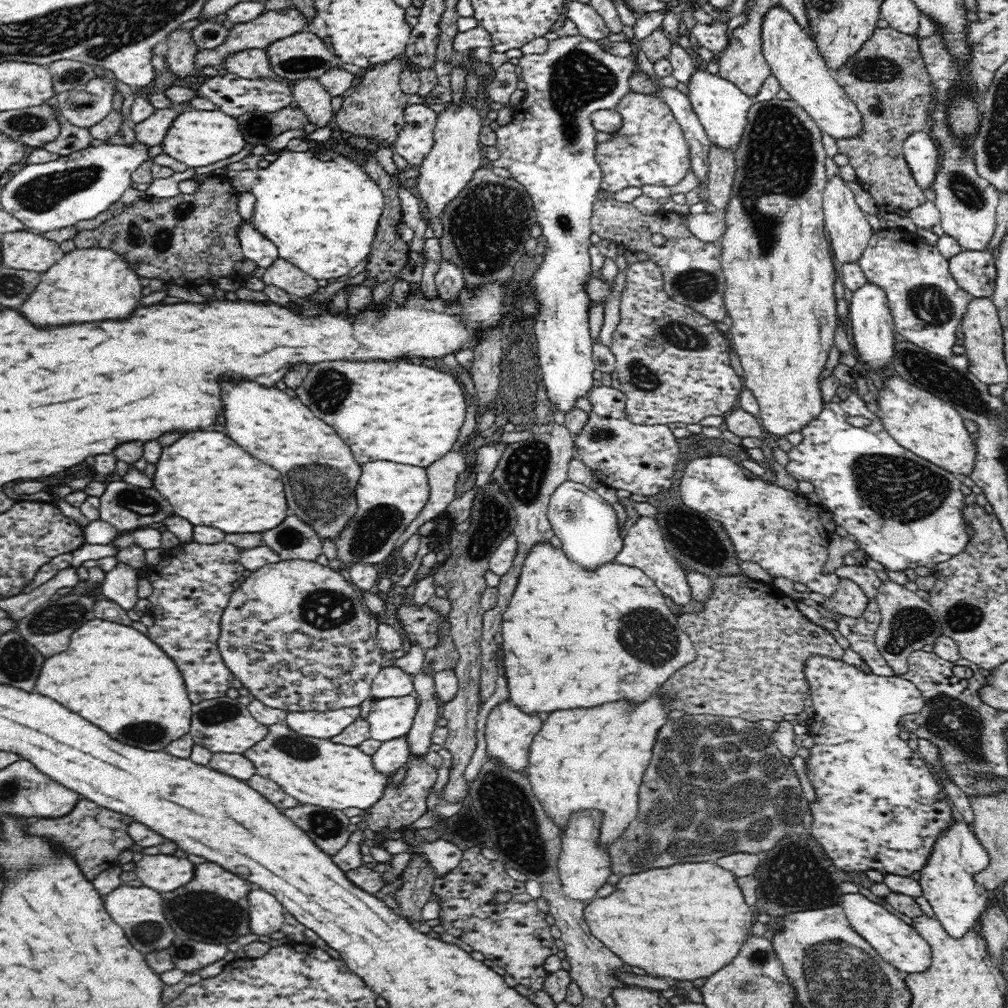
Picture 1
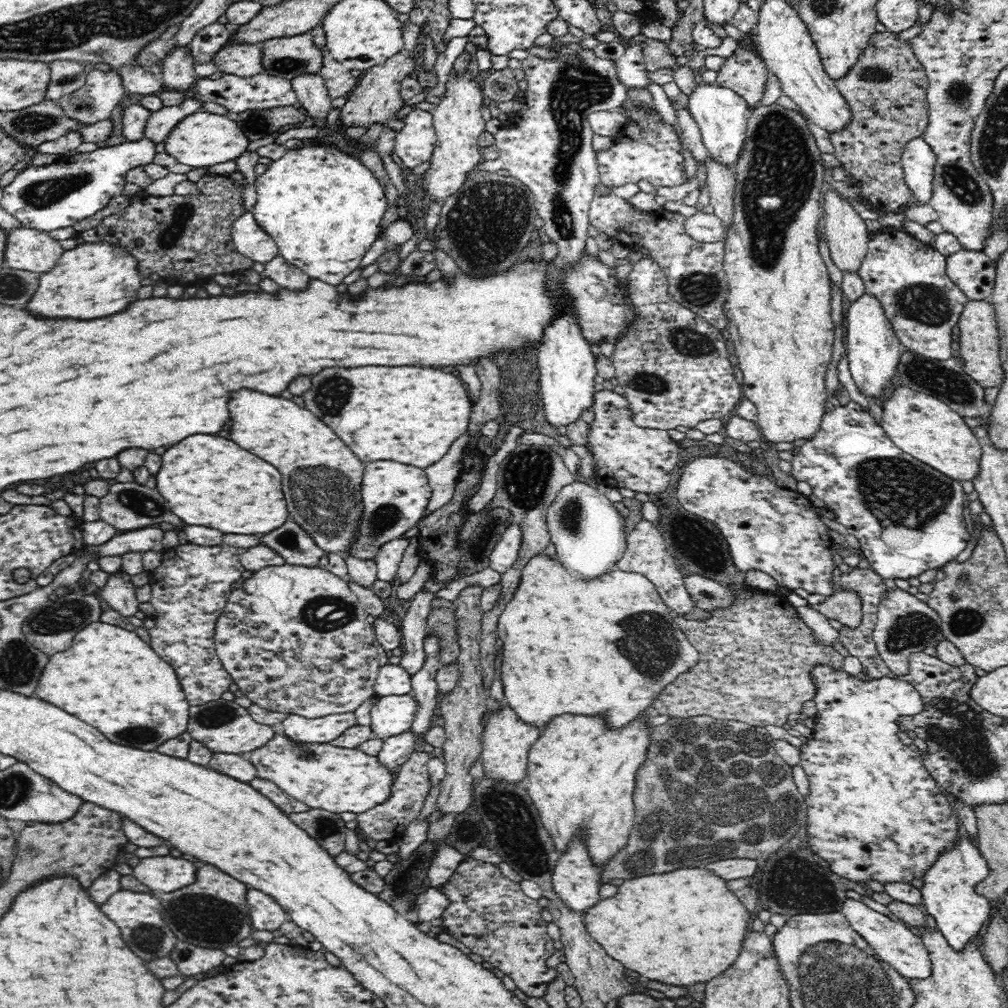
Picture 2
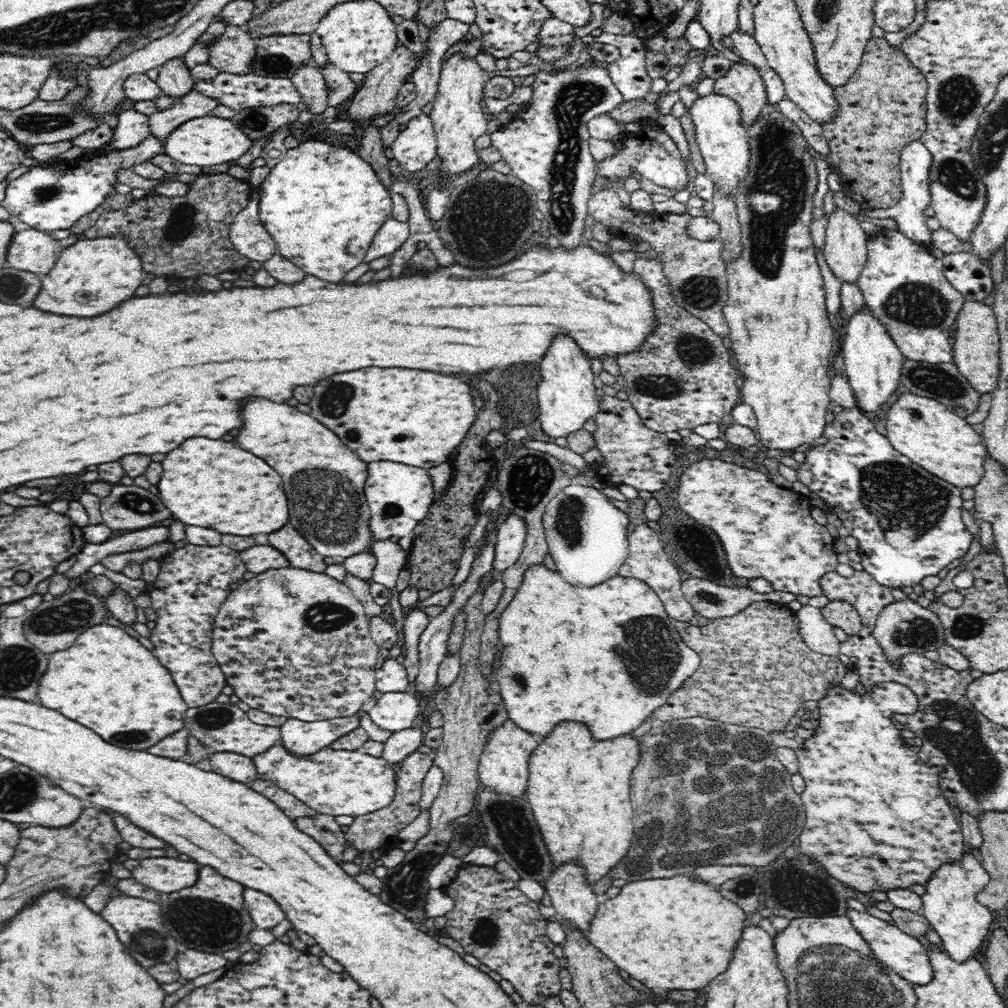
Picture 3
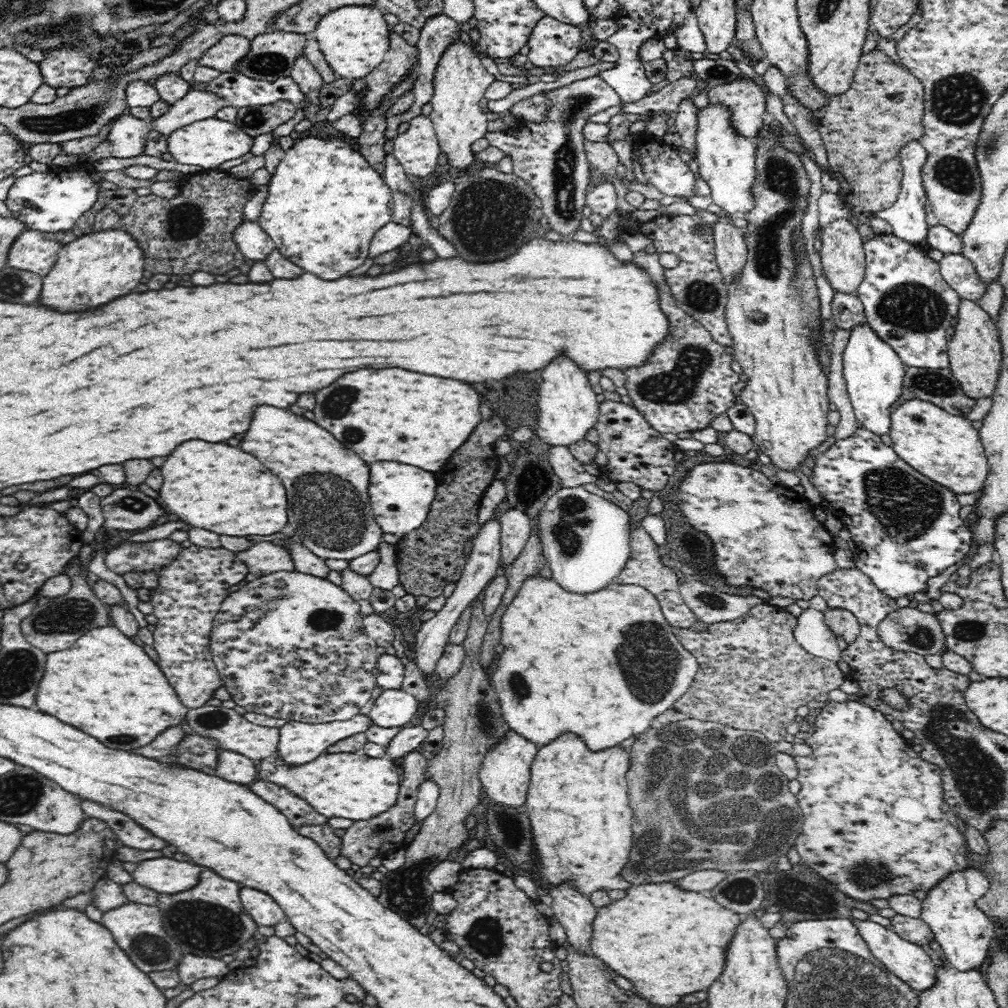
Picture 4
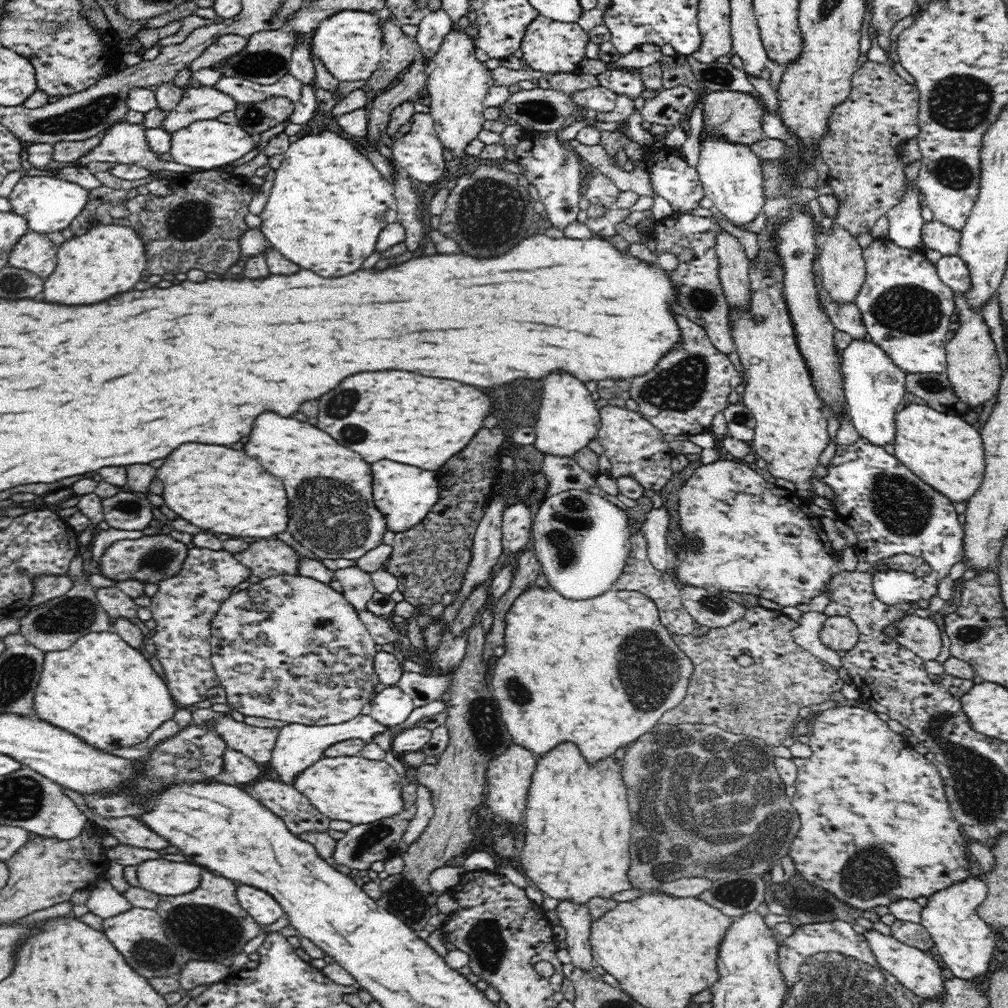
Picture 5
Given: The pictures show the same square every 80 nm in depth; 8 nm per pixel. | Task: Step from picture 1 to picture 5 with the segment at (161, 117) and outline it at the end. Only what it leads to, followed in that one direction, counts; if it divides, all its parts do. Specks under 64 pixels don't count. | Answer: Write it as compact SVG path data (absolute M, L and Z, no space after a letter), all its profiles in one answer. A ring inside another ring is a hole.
M191 84L184 88L182 98L174 110L167 113L162 127L176 132L196 120L214 120L221 114L234 111L237 102L232 95L215 86Z

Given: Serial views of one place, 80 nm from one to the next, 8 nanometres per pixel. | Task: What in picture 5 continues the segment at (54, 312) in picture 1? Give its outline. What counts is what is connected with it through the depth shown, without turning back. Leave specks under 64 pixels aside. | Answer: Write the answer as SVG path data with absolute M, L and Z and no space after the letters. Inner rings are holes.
M96 223L84 235L76 235L57 246L58 266L44 284L44 300L78 306L102 302L112 294L128 292L142 276L146 268L146 258L146 245L134 228Z

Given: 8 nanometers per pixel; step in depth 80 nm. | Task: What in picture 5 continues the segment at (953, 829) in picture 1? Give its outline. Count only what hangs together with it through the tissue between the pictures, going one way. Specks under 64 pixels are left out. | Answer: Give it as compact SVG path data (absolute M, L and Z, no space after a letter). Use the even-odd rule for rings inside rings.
M976 872L968 880L952 885L950 888L944 889L928 899L928 904L921 910L921 925L924 926L928 936L934 941L934 946L938 950L938 961L950 969L955 978L964 980L965 982L973 982L984 975L990 968L990 960L992 960L992 952L996 948L996 933L978 916L977 910L987 897L988 887L985 881Z

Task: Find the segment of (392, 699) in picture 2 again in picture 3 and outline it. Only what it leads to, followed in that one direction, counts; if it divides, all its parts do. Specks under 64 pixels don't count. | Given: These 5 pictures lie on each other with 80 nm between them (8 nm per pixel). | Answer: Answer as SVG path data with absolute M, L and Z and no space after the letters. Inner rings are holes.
M386 692L378 699L369 716L381 729L394 733L414 725L424 713L424 705L417 694L407 692Z

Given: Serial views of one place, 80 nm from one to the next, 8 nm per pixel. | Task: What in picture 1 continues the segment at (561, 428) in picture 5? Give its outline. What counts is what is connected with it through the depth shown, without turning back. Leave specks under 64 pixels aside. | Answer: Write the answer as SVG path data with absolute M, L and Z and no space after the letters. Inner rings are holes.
M561 34L557 39L548 42L547 51L544 54L528 54L519 58L519 65L522 68L522 80L526 82L525 97L523 101L518 104L514 109L514 115L512 122L501 126L495 131L497 141L495 146L499 150L499 156L497 159L492 160L491 168L506 168L510 171L511 177L517 180L525 191L531 196L533 200L533 208L537 212L537 223L542 227L542 235L546 238L548 248L546 250L546 256L541 261L542 267L540 270L536 270L534 278L532 278L532 284L534 284L534 290L536 290L536 298L540 302L540 316L536 320L536 338L538 338L538 359L539 359L539 374L542 381L542 386L545 389L546 397L550 401L550 407L552 407L553 414L561 412L563 415L569 413L572 409L576 409L576 402L580 398L587 397L588 391L593 387L592 374L594 374L595 363L593 362L593 343L590 337L590 330L588 329L588 299L587 290L585 290L585 282L588 280L588 276L591 273L591 260L589 254L590 248L590 235L593 233L591 227L591 216L593 210L593 202L597 199L598 190L601 189L602 171L600 165L595 159L596 148L596 129L592 126L590 121L590 114L596 112L596 110L602 109L615 109L619 102L629 94L630 91L630 74L632 74L632 68L634 68L634 56L620 57L612 55L596 44L593 40L590 40L584 35L566 36Z

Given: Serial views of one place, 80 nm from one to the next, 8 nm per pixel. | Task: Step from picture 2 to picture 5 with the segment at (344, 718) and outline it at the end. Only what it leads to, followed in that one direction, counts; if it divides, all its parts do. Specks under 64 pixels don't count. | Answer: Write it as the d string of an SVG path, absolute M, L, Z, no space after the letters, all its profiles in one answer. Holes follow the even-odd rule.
M356 716L343 724L328 724L326 726L306 726L302 724L290 724L279 730L279 736L273 748L270 767L275 774L275 782L293 786L296 778L304 773L310 766L313 766L323 757L325 751L338 742L346 740L361 740L366 743L373 743L373 739L388 731L392 726L380 725L371 716Z

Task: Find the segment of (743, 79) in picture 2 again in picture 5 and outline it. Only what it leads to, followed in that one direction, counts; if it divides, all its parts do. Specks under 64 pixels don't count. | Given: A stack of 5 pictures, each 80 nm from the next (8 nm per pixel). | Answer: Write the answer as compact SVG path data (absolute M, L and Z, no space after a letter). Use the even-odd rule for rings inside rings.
M718 91L705 95L702 104L703 122L700 132L700 146L704 141L714 137L724 139L728 143L748 146L765 137L765 132L760 124L762 107L756 97L742 92Z

